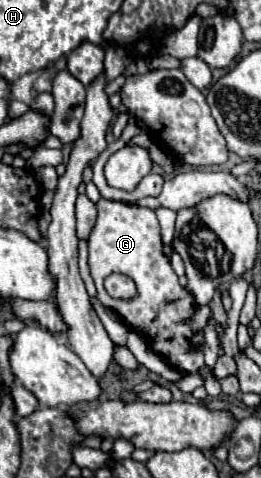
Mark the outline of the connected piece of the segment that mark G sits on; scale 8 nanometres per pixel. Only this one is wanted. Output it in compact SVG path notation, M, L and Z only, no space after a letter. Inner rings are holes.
M100 198L98 204L98 220L88 236L88 264L92 278L98 288L98 300L112 308L132 330L140 332L148 346L172 368L178 368L186 374L196 374L204 364L202 342L204 334L194 334L190 326L184 322L194 310L192 294L178 284L178 276L170 266L170 260L162 252L160 226L156 212L150 208L142 208L136 204L114 202ZM110 274L128 274L136 284L136 296L130 300L118 300L106 294L104 278ZM190 346L196 350L190 352Z

